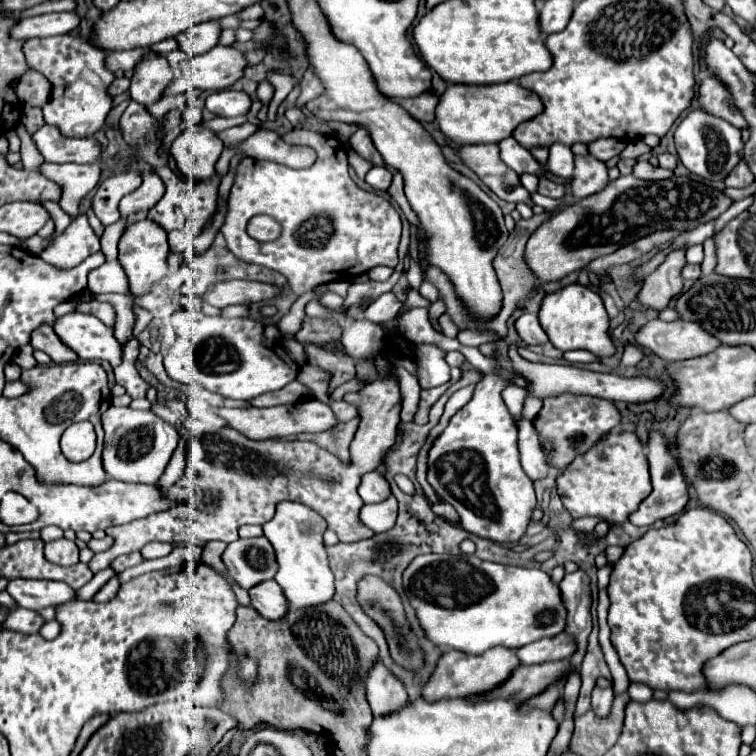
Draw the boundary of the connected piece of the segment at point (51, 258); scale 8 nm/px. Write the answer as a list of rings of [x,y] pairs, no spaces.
[[[80,213],[78,219],[72,221],[70,227],[40,253],[40,259],[56,267],[74,267],[98,251],[100,237],[88,225],[86,215]]]

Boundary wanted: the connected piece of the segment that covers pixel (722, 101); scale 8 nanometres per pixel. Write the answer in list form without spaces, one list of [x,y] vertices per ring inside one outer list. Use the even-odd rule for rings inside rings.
[[[706,77],[700,83],[698,103],[702,111],[714,117],[722,117],[724,121],[736,125],[738,129],[746,127],[744,117],[740,117],[740,111],[732,105],[732,97],[728,97],[728,89],[724,89],[724,85],[720,85],[720,81],[716,81],[714,77]]]

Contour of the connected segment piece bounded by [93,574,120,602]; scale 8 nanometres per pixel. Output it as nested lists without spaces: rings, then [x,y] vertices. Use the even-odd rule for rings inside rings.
[[[116,574],[93,597],[93,600],[96,602],[109,601],[110,599],[113,599],[116,596],[116,593],[119,588],[120,588],[120,583],[118,580],[118,575]]]

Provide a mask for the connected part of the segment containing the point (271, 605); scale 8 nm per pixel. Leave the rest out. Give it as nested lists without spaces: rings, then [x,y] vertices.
[[[274,579],[258,583],[256,587],[252,587],[250,591],[250,605],[268,619],[280,619],[286,611],[288,611],[288,603],[286,597],[280,589],[280,585],[276,585]]]

